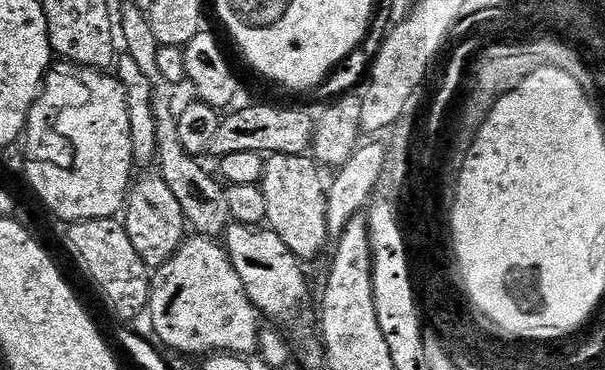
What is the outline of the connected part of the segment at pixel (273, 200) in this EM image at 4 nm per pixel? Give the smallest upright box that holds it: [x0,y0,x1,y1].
[259,154,331,261]

